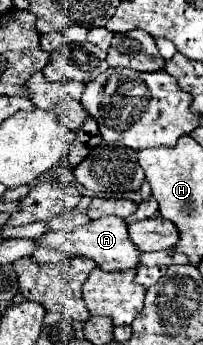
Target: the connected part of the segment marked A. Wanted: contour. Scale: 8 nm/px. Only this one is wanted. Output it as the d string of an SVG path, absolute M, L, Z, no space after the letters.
M100 217L96 221L90 221L88 225L76 227L74 231L46 231L36 239L36 249L32 251L34 263L58 263L72 257L90 257L98 263L104 271L124 271L130 267L138 267L140 251L128 237L128 229L124 219L120 217Z

